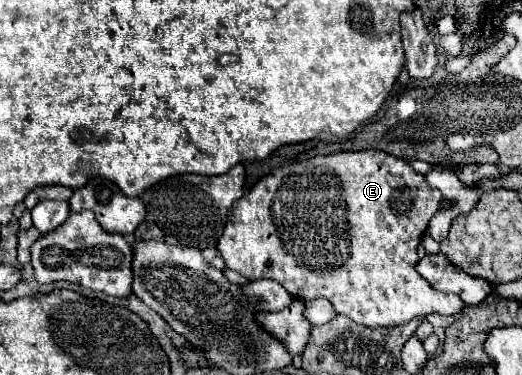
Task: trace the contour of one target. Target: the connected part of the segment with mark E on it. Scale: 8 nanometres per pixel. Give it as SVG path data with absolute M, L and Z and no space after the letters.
M359 150L359 152L335 152L329 156L315 156L313 160L303 160L297 164L289 164L285 168L277 168L273 170L269 176L265 176L263 180L259 180L249 194L245 194L243 198L239 198L233 208L229 210L229 220L225 224L223 236L217 244L219 254L223 256L227 268L237 270L241 276L249 278L249 280L261 280L261 278L271 278L277 280L291 296L301 298L301 300L313 300L313 298L325 298L333 304L333 310L337 314L343 314L347 318L353 318L357 324L361 326L371 326L371 328L379 328L379 326L399 326L405 324L417 316L427 316L427 314L459 314L461 306L465 306L465 302L461 302L461 298L457 294L445 294L439 290L433 290L429 286L429 282L417 274L415 264L419 260L417 256L417 246L419 246L419 238L421 234L427 230L429 220L433 218L433 214L439 208L439 200L441 200L441 192L429 188L429 184L425 182L425 176L411 170L409 164L401 158L395 158L391 154L385 154L381 150Z

